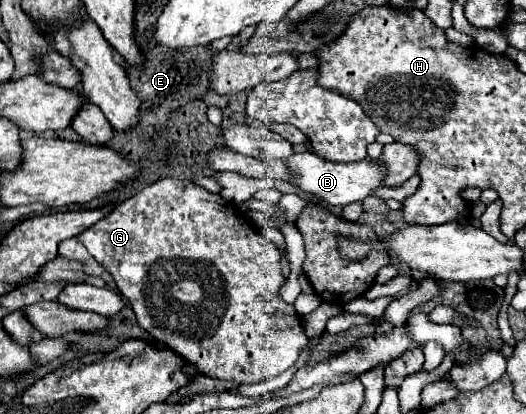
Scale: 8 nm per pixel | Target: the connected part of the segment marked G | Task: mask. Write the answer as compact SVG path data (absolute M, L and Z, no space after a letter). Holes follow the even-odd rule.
M163 178L149 184L119 204L109 216L83 230L77 240L111 272L119 292L131 302L139 326L157 342L187 356L187 360L207 376L241 384L261 382L291 368L309 344L295 308L279 298L279 288L285 282L279 268L279 248L257 232L245 216L239 216L231 202L193 186L189 180ZM137 258L143 268L141 278L119 272L121 264L135 262Z

